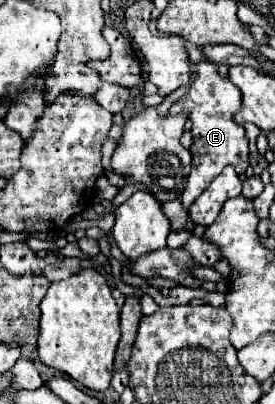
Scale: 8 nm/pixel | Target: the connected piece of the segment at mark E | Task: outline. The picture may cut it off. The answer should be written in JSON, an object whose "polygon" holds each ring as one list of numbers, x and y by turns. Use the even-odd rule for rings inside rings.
{"polygon":[[210,61,196,63,196,79,186,95,182,95,172,107,172,113,186,113,192,121,192,171,188,175,188,185,180,195,184,211,194,203,194,199,210,185,210,181,222,173,226,165,232,165,236,173,244,173,248,167,248,141,244,137,244,127,232,121,232,115,242,107,240,89,228,79,220,77,216,65]]}

